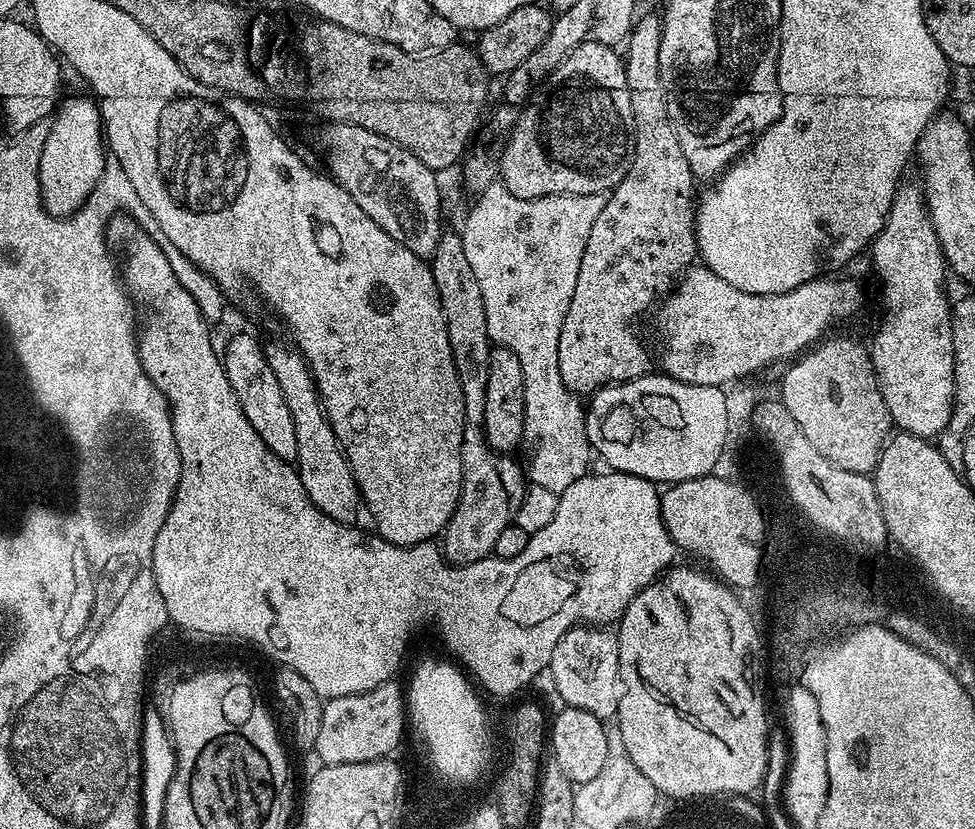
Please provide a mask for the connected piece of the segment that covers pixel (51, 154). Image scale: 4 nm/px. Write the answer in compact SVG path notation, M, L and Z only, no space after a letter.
M80 96L77 100L65 99L59 105L40 151L40 194L45 210L52 216L70 216L77 212L89 194L96 189L96 183L104 174L106 137L100 118L100 106L95 99L85 96Z

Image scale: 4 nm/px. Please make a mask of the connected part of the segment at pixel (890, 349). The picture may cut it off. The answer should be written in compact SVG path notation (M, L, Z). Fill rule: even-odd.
M904 182L896 189L894 202L888 211L888 217L884 220L882 230L870 245L871 252L872 268L876 271L877 278L880 279L880 292L884 295L884 317L881 318L880 325L876 328L876 337L873 338L872 344L870 343L870 355L878 378L878 386L882 390L882 398L886 402L886 410L890 414L893 425L899 431L921 436L924 440L932 440L939 437L940 433L946 430L956 401L956 367L954 366L954 338L952 337L954 308L953 305L948 305L948 300L944 297L944 272L946 273L944 255L942 254L942 246L938 242L938 234L928 217L928 205L924 203L924 194L919 183L908 184L908 182Z

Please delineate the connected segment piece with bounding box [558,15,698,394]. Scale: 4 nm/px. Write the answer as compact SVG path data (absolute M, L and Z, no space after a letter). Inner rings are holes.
M659 15L643 16L635 21L632 33L626 41L628 56L626 54L623 57L634 118L633 161L630 162L625 177L618 182L616 188L607 193L602 214L598 214L598 219L594 221L590 238L586 238L586 250L582 254L582 266L578 270L578 286L574 286L574 298L570 298L570 310L566 310L562 334L558 338L558 370L562 374L562 382L571 392L577 394L591 394L609 384L637 380L639 376L649 375L653 371L654 356L640 348L640 336L632 325L632 316L642 315L652 303L655 305L661 298L667 297L685 269L698 256L697 181L690 170L690 162L686 162L686 154L682 154L678 134L674 134L670 110L666 110L662 74L658 70L662 20Z

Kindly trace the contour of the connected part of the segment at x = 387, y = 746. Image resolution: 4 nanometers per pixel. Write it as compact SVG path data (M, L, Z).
M379 684L369 692L334 698L324 704L314 752L320 755L321 765L381 760L399 746L404 732L406 736L405 693L401 685Z

